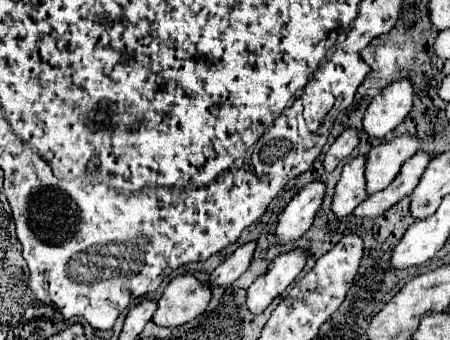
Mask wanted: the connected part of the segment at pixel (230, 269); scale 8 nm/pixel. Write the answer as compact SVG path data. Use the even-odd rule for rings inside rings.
M249 242L249 244L241 246L241 248L237 248L225 262L221 262L209 274L207 284L213 288L213 286L225 286L225 284L235 282L249 268L251 258L253 258L253 250L255 250L255 242Z

